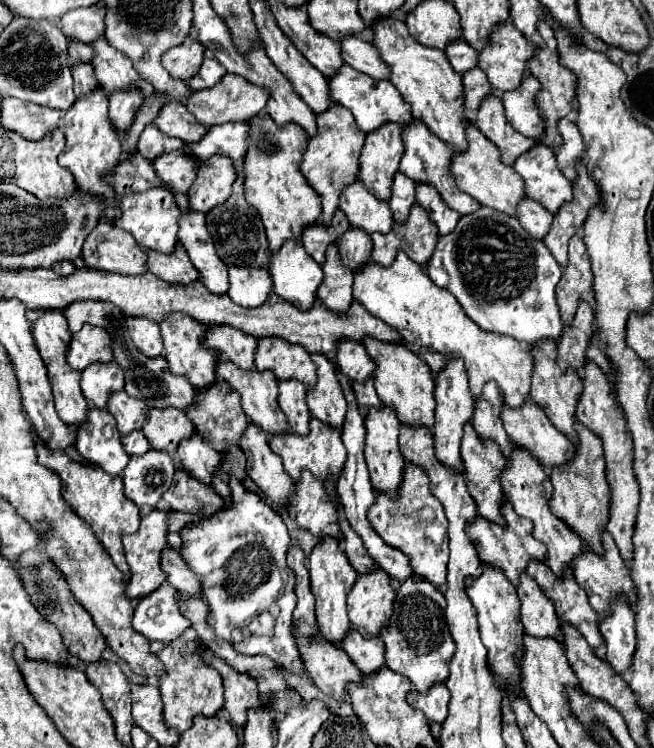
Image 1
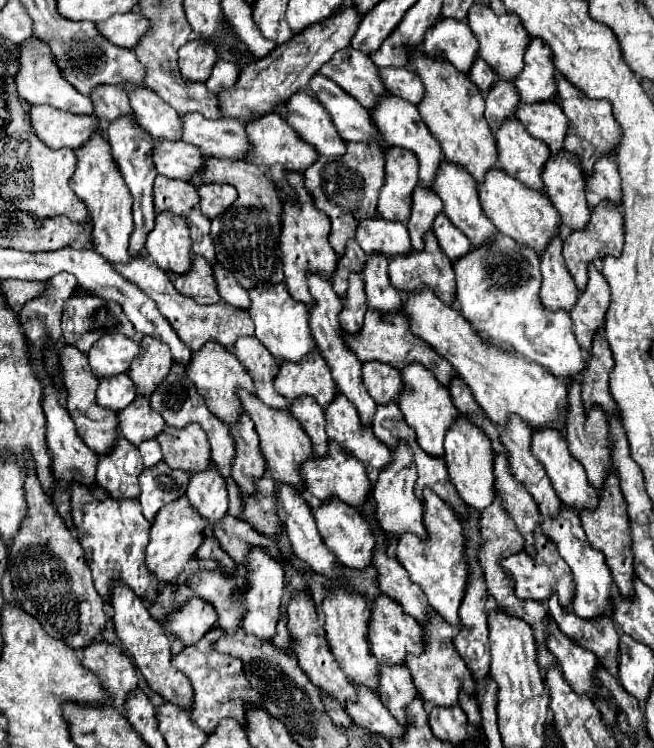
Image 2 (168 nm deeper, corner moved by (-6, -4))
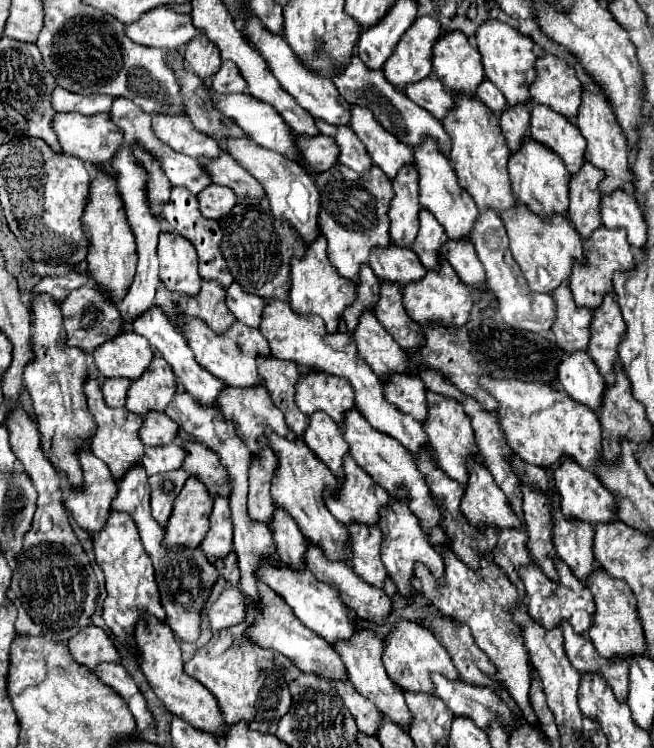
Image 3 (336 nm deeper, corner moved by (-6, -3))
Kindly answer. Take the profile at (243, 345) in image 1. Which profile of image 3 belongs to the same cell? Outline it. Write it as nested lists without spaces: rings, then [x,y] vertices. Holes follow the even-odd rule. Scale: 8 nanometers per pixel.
[[[258,358],[258,370],[266,382],[272,402],[284,412],[288,426],[302,436],[304,426],[308,426],[308,416],[302,414],[294,402],[294,386],[298,384],[300,372],[294,362],[270,358]]]

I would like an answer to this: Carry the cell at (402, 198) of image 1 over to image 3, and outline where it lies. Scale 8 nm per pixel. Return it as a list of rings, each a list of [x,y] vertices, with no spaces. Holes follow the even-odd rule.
[[[420,210],[420,232],[418,232],[418,238],[412,246],[412,250],[418,254],[420,262],[428,270],[438,270],[440,248],[446,242],[448,242],[448,236],[442,230],[440,222],[428,210]]]

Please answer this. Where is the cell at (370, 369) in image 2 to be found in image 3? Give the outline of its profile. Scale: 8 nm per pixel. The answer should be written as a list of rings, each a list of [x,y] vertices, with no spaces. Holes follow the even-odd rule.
[[[392,374],[384,384],[386,398],[398,406],[404,414],[410,414],[416,418],[420,424],[426,422],[428,406],[426,406],[426,386],[418,376],[402,376],[402,374]]]

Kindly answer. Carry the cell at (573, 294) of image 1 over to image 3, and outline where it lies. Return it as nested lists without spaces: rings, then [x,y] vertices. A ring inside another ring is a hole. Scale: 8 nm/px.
[[[606,296],[602,306],[592,312],[592,338],[588,354],[604,376],[606,384],[614,382],[614,364],[618,362],[618,346],[624,338],[626,324],[620,306],[612,296]]]

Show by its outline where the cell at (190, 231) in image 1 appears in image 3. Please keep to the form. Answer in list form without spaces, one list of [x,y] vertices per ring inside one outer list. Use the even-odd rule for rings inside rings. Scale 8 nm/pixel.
[[[236,282],[226,290],[226,306],[230,312],[244,322],[250,328],[260,328],[262,322],[262,310],[266,306],[264,298],[258,298],[254,294],[246,294]]]

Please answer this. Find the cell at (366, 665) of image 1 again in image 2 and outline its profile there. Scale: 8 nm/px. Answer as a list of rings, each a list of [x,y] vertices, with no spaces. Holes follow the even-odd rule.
[[[380,667],[378,695],[400,725],[406,725],[406,705],[418,695],[406,667]]]

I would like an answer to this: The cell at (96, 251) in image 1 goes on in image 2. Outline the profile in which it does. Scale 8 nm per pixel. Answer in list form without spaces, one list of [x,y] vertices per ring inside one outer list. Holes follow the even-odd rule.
[[[138,255],[138,259],[130,259],[130,263],[124,263],[124,267],[114,267],[124,279],[128,279],[130,283],[138,285],[160,309],[160,313],[170,321],[170,325],[174,327],[174,331],[178,333],[178,337],[192,349],[196,351],[198,347],[202,347],[206,341],[218,341],[224,347],[232,347],[234,341],[242,335],[254,335],[254,323],[248,317],[246,311],[242,309],[234,309],[228,303],[220,301],[216,305],[198,305],[194,303],[194,299],[180,295],[174,285],[170,283],[170,277],[166,271],[162,271],[148,255]],[[226,311],[232,313],[232,325],[226,325]]]

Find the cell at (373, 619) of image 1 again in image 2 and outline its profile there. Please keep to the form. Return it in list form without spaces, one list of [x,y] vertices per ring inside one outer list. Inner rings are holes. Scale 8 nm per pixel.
[[[378,595],[372,603],[370,609],[370,623],[368,623],[368,641],[370,641],[370,651],[378,659],[380,665],[404,665],[404,659],[408,653],[422,653],[422,633],[420,625],[416,623],[414,617],[406,615],[394,599],[388,595]]]

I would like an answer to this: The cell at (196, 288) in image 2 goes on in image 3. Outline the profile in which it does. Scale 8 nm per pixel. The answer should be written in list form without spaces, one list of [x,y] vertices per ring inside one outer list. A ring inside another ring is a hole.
[[[204,280],[198,298],[176,296],[176,302],[184,314],[200,318],[216,334],[224,334],[236,322],[234,314],[230,314],[226,306],[226,290],[218,286],[218,282]]]

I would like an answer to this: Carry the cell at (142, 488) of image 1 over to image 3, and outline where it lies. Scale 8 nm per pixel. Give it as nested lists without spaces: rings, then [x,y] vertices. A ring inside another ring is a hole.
[[[184,470],[156,474],[148,478],[152,488],[152,516],[158,524],[166,526],[174,508],[174,498],[180,494],[186,478],[188,474]]]

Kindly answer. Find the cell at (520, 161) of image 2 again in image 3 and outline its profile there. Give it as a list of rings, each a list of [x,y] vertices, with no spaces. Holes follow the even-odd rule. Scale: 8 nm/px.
[[[526,140],[522,144],[522,148],[510,156],[508,172],[510,172],[512,190],[514,190],[514,196],[516,196],[518,204],[530,206],[530,210],[534,214],[538,214],[540,218],[552,218],[556,214],[566,216],[566,212],[568,212],[570,172],[566,170],[566,166],[558,158],[558,154],[554,154],[552,150],[548,150],[540,142]]]

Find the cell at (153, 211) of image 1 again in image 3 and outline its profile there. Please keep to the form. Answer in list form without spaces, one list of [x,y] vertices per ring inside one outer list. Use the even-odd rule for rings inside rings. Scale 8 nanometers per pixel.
[[[162,232],[158,242],[160,280],[170,292],[196,296],[202,278],[198,276],[198,256],[186,238],[172,232]]]

